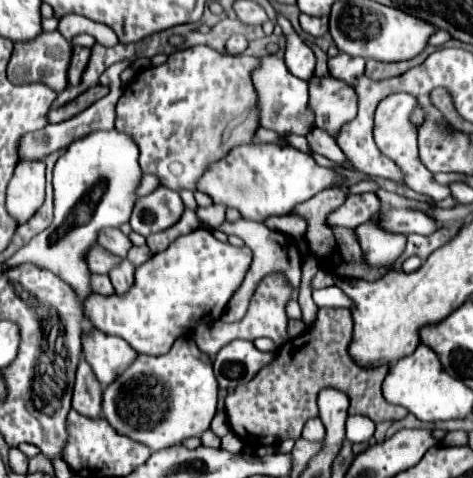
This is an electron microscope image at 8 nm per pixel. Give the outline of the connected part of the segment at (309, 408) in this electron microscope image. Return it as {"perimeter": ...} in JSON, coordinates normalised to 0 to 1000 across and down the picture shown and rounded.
{"perimeter":[[[672,646],[672,663],[647,697],[605,713],[562,772],[545,776],[537,797],[503,805],[478,826],[474,847],[495,906],[524,935],[588,931],[600,918],[634,918],[638,893],[651,877],[672,872],[668,831],[685,810],[719,814],[736,826],[736,868],[774,868],[791,885],[841,881],[863,868],[854,851],[825,847],[808,831],[808,797],[820,768],[761,772],[732,738],[744,709],[744,659],[736,646]]]}

